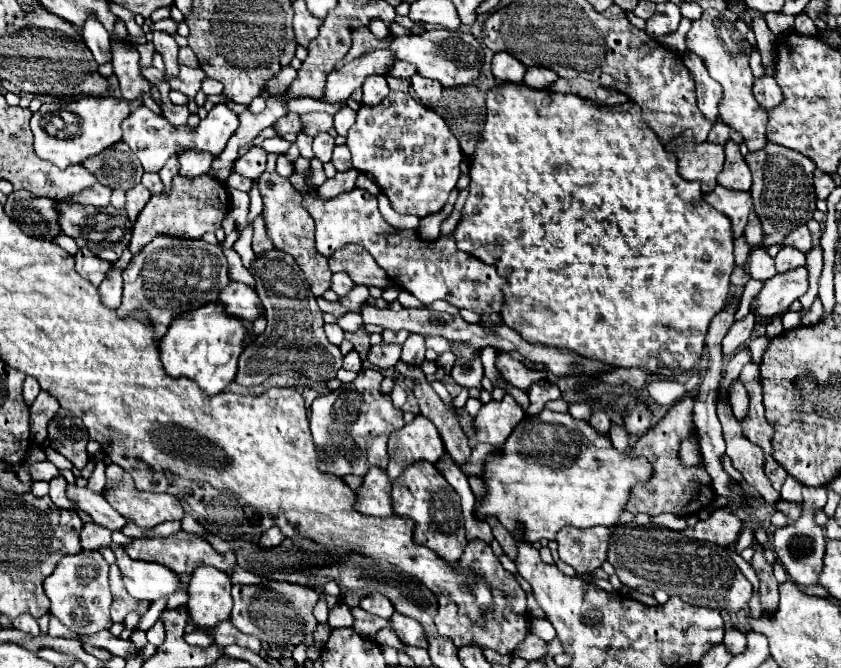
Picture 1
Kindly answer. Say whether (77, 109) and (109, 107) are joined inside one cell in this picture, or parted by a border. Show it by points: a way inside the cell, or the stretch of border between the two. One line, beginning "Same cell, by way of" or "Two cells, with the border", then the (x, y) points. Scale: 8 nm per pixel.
Same cell, by way of (93, 114)

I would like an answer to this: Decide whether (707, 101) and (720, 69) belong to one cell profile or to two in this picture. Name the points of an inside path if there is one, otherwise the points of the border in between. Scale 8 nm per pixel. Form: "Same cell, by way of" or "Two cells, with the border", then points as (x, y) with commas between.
Two cells, with the border (687, 52), (697, 54), (705, 62), (706, 68), (714, 77), (714, 80), (719, 82), (722, 87), (723, 98), (719, 105), (719, 121)

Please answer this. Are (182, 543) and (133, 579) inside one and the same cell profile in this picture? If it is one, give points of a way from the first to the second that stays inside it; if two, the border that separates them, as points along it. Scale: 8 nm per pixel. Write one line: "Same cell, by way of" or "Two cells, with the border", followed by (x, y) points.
Two cells, with the border (126, 547), (127, 555), (130, 558), (149, 563), (163, 564), (179, 576)

